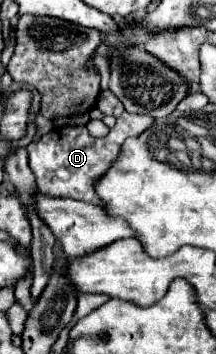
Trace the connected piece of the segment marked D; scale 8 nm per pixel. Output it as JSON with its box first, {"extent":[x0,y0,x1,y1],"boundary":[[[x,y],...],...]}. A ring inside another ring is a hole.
{"extent":[27,111,153,205],"boundary":[[[123,111],[123,115],[117,117],[117,123],[109,131],[109,135],[101,139],[91,137],[83,125],[77,125],[77,127],[53,129],[51,133],[45,133],[39,141],[31,141],[27,145],[29,167],[35,173],[39,191],[47,195],[55,195],[55,197],[71,197],[71,199],[81,199],[81,201],[99,205],[91,183],[95,183],[95,179],[103,175],[103,171],[107,171],[113,159],[117,159],[119,147],[123,145],[123,141],[127,137],[141,135],[151,123],[153,123],[151,115]]]}

